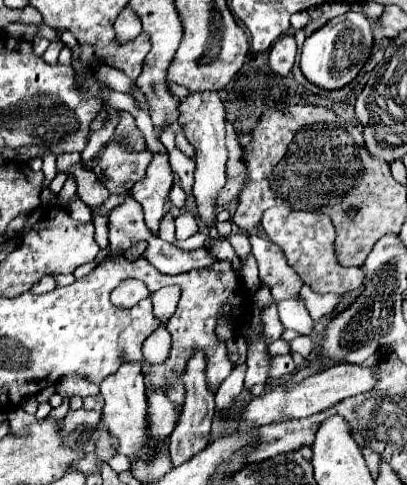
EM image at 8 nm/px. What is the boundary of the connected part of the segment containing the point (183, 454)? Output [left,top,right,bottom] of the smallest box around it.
[169,353,215,467]

